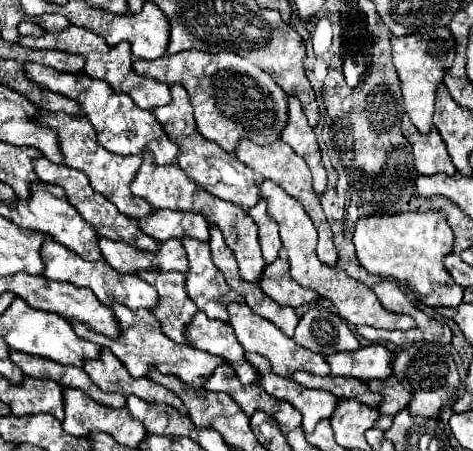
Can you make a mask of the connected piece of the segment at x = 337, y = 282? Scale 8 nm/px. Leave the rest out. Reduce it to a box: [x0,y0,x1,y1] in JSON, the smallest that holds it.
[260,180,414,330]

